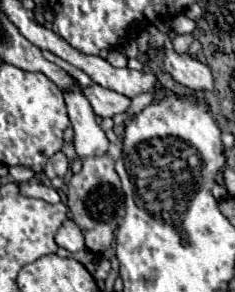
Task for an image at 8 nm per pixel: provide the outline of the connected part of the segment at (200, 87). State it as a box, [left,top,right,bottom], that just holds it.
[165,46,213,92]

